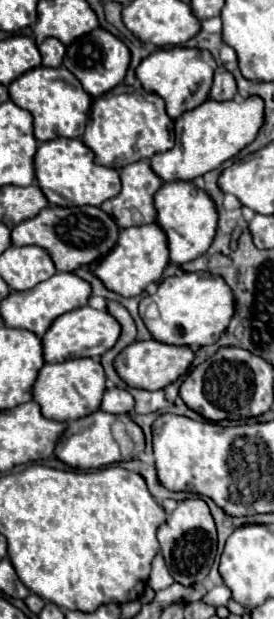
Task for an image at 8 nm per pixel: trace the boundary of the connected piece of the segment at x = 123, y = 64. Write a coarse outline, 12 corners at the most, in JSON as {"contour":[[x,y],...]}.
{"contour":[[103,28],[67,46],[63,66],[89,96],[123,82],[131,54]]}

